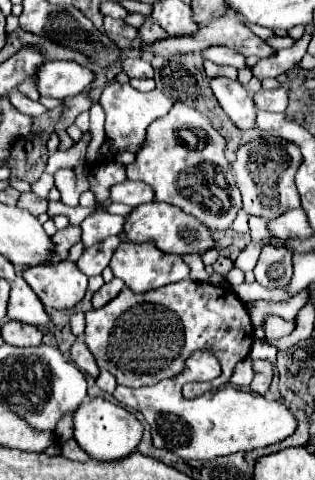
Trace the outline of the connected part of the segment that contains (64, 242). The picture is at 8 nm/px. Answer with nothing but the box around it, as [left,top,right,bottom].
[47,225,81,265]

